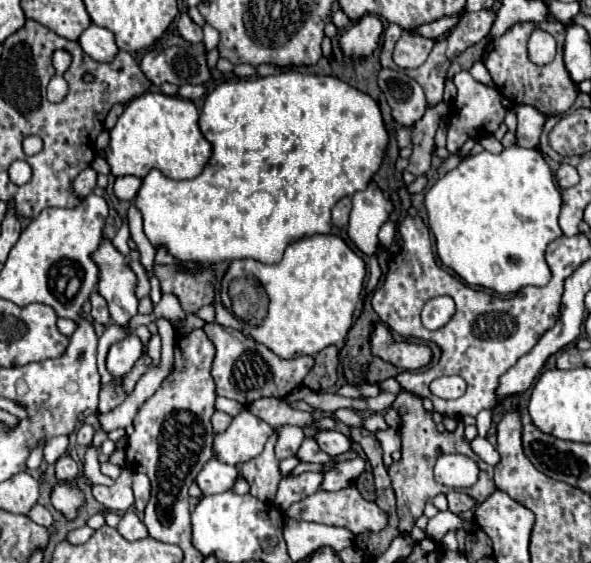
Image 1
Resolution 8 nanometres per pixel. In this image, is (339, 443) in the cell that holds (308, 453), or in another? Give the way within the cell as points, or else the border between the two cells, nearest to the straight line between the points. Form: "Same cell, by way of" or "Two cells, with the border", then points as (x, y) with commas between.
Two cells, with the border (314, 437), (315, 440), (317, 440), (317, 442), (320, 444), (321, 450), (324, 450), (325, 452), (327, 452), (327, 454), (330, 454), (333, 457)

